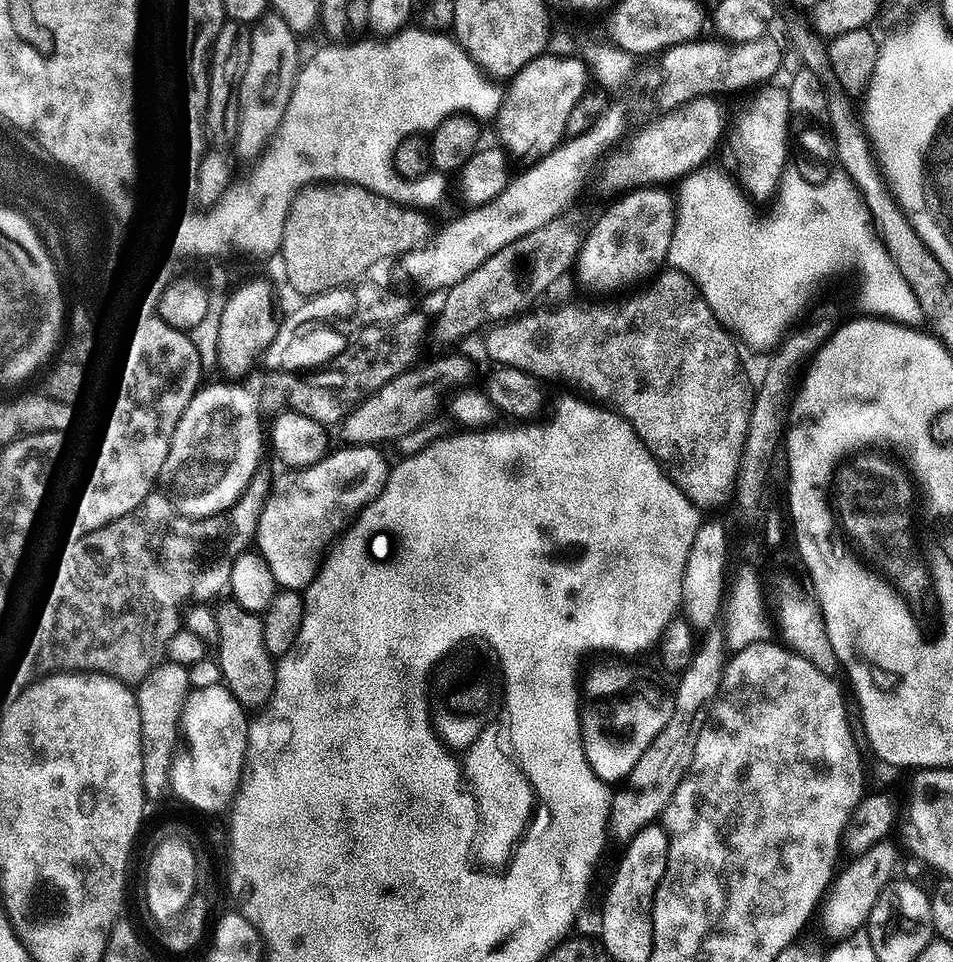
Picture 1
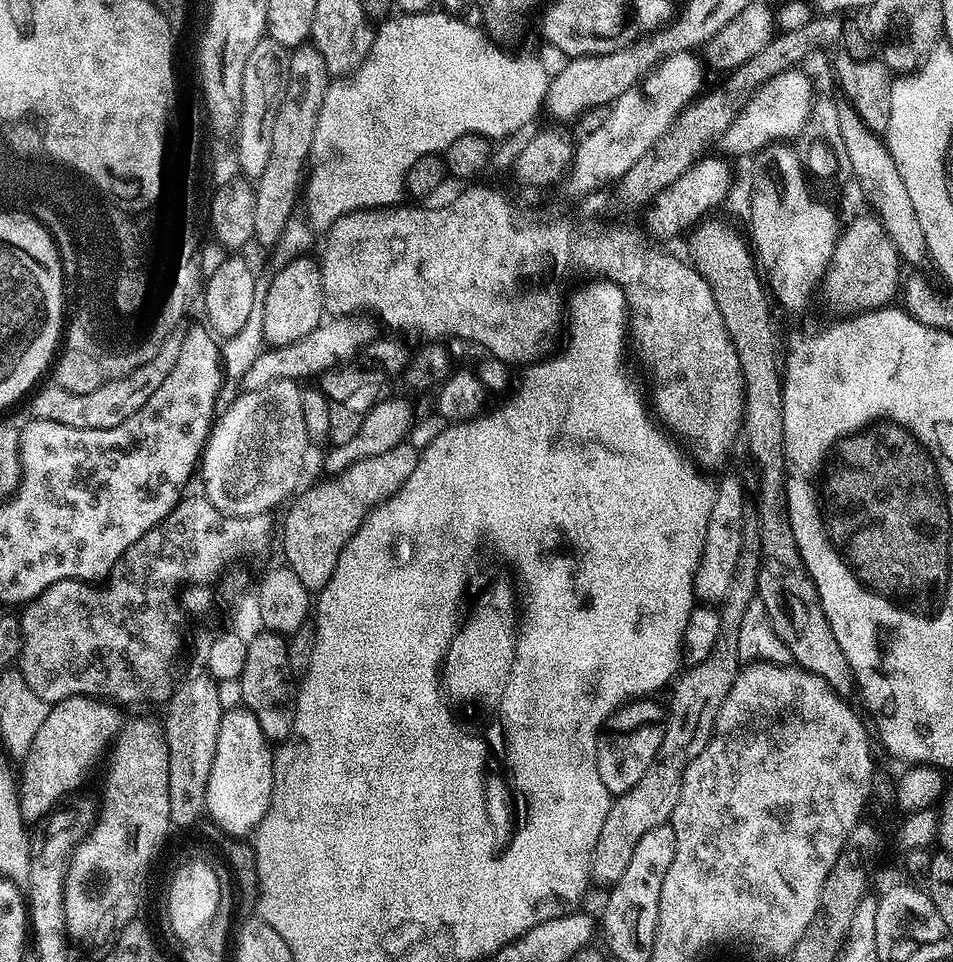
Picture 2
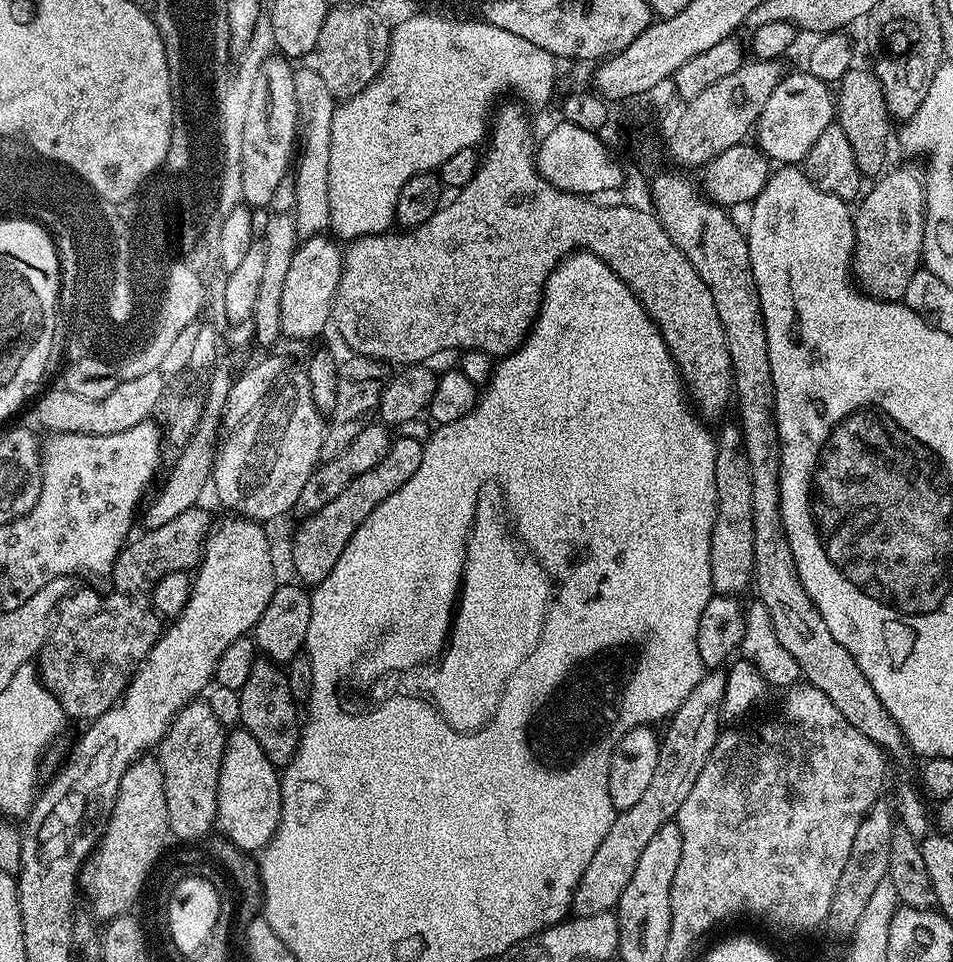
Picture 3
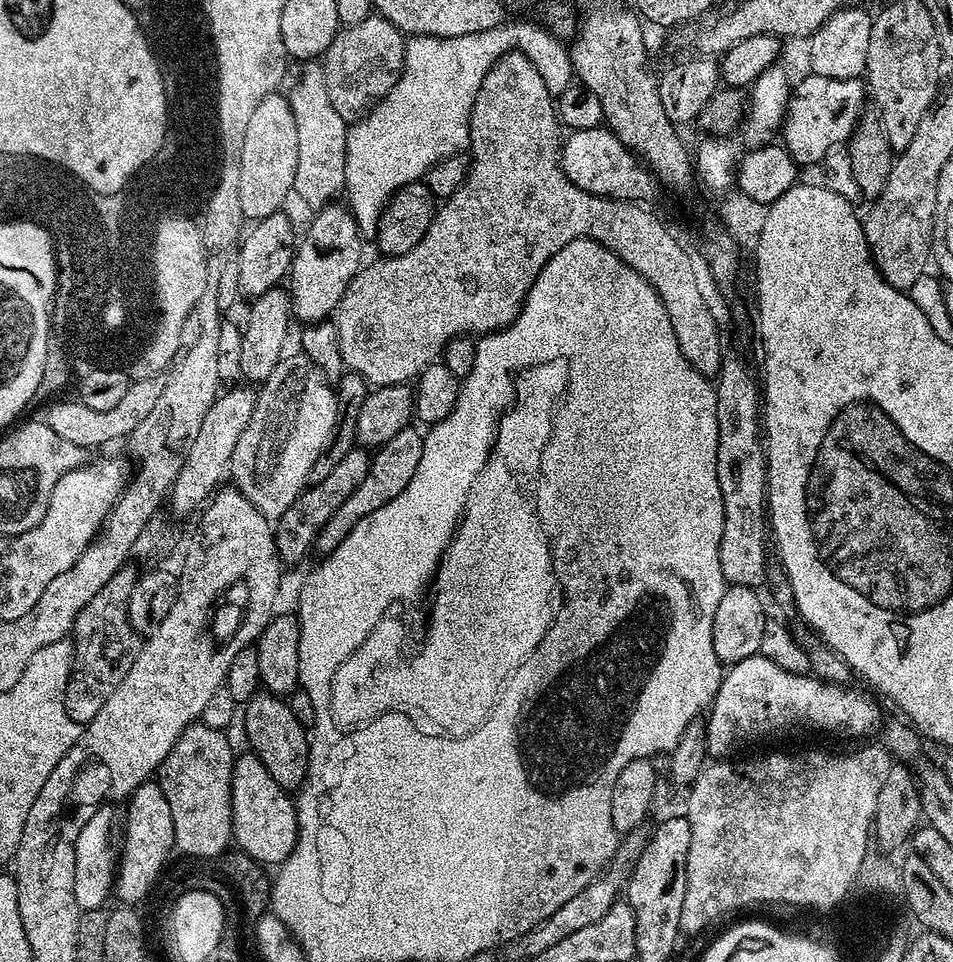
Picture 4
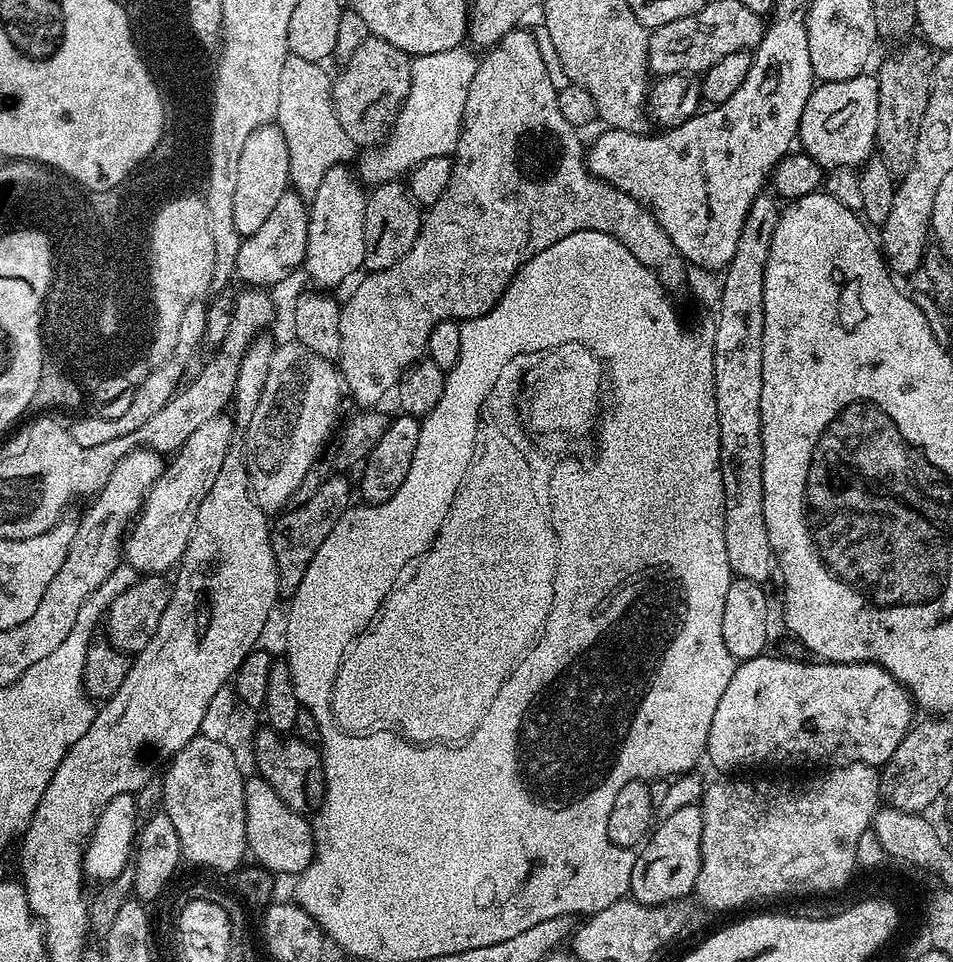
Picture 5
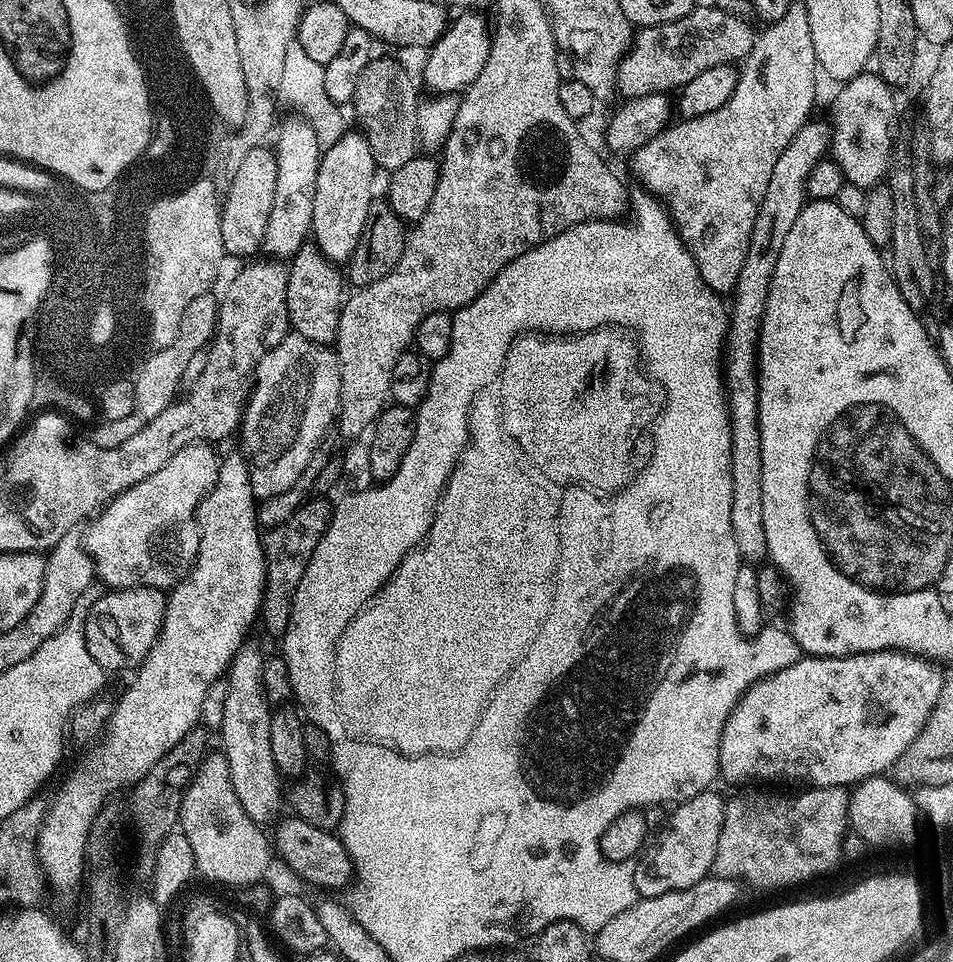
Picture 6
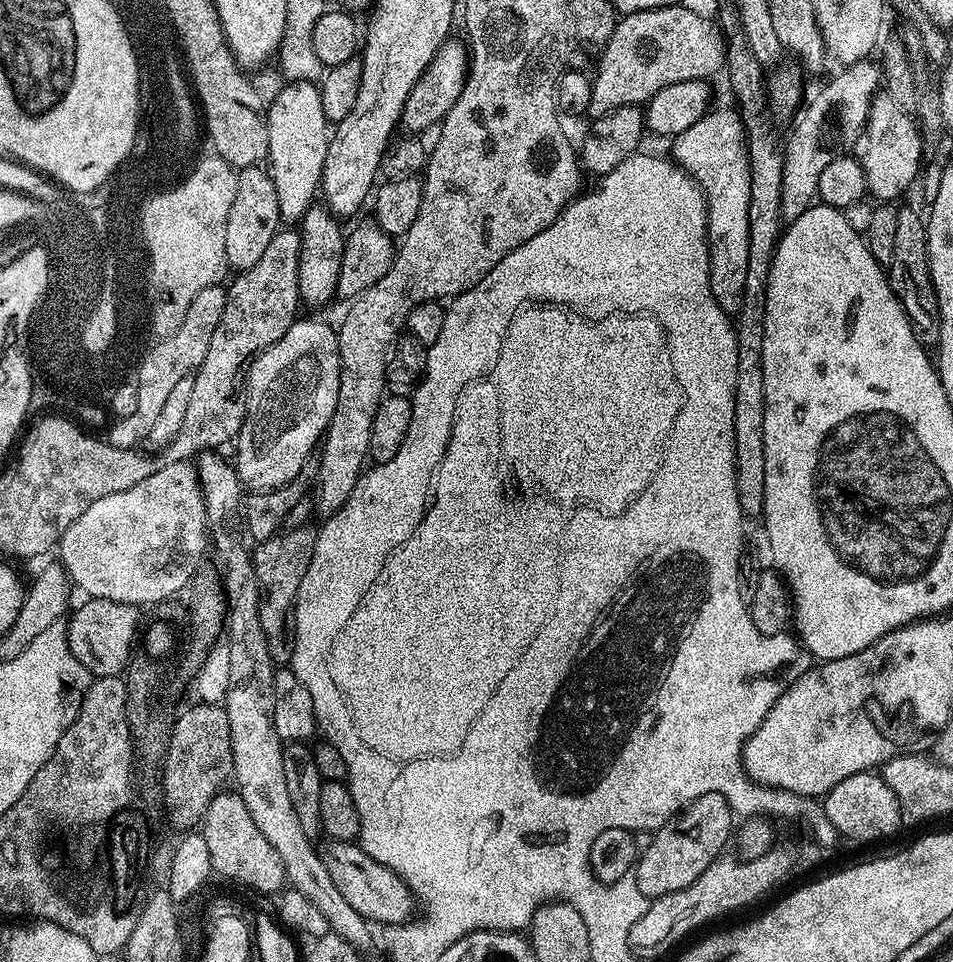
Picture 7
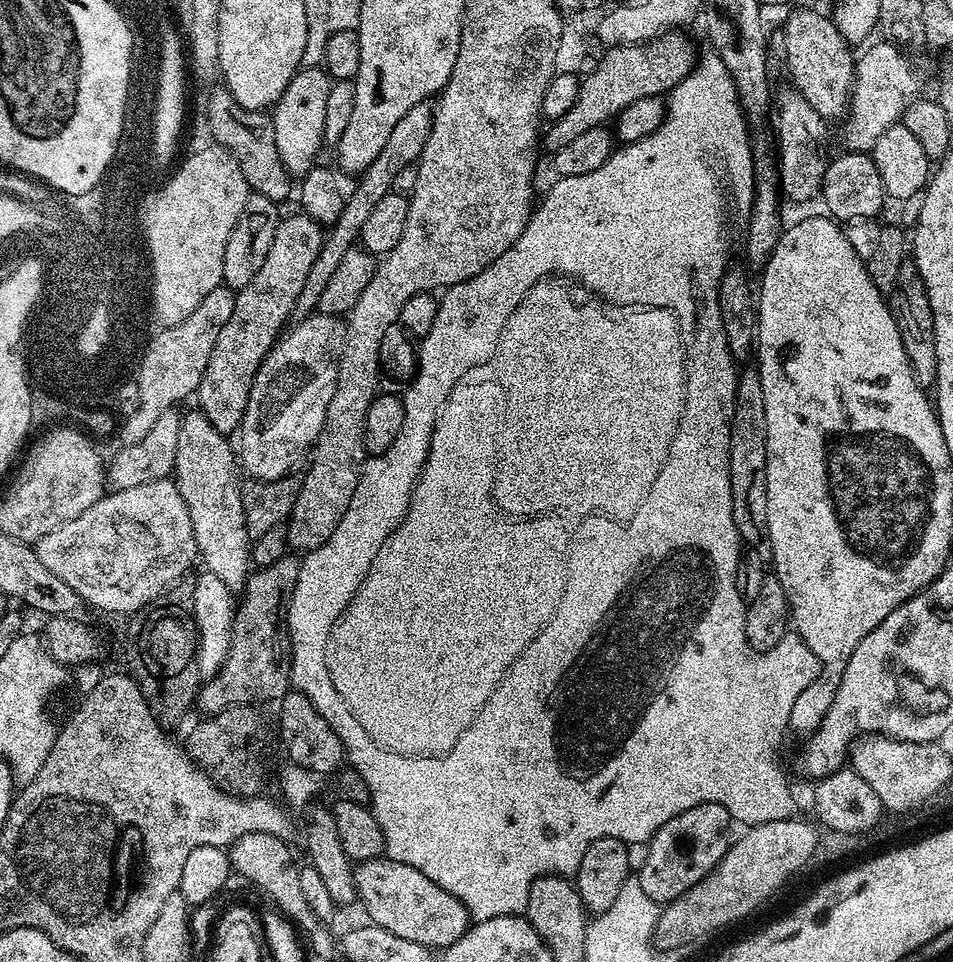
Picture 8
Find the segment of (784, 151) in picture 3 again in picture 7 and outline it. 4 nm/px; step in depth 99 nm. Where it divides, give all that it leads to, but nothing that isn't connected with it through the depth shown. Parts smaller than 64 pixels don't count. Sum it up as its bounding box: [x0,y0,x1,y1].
[854,94,926,202]

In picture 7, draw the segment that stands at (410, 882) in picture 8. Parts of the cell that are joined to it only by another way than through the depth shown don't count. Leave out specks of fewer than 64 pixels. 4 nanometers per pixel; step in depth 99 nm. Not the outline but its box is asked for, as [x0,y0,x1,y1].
[322,840,418,926]

